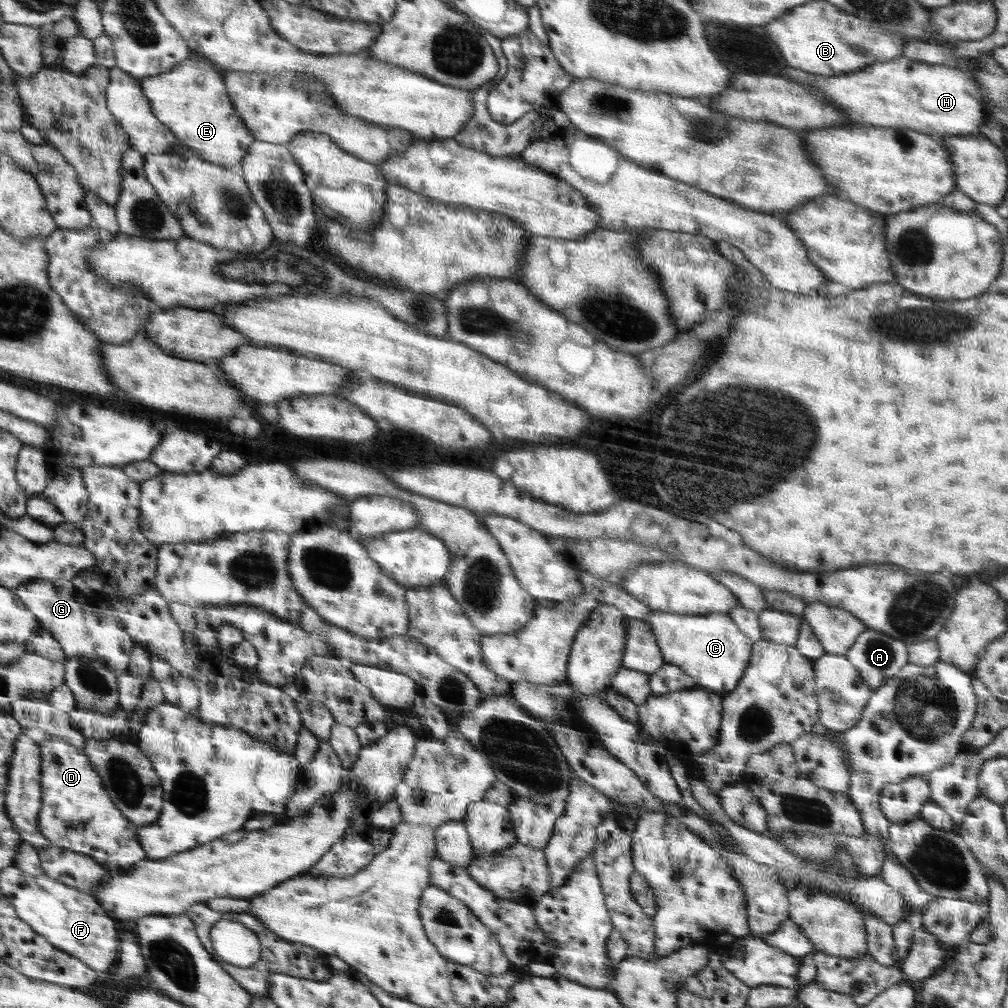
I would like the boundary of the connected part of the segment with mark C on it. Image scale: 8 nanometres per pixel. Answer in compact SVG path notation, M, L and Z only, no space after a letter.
M653 610L642 619L651 626L664 661L680 667L694 680L697 688L723 697L739 686L750 662L752 640L727 614L683 615Z

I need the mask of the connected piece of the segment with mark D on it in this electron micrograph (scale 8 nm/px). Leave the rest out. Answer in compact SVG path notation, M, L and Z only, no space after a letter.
M46 740L39 747L42 808L37 823L40 834L52 845L94 858L116 875L134 870L136 865L148 860L137 828L114 806L84 751L62 740Z

